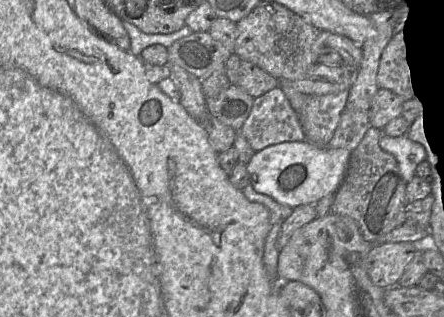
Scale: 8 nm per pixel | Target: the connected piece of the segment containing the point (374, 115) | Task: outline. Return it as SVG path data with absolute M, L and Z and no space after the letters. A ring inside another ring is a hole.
M379 88L372 98L370 126L382 129L393 119L401 117L404 100L388 89Z

